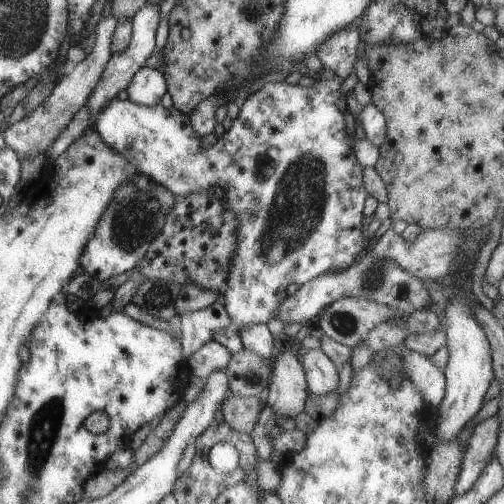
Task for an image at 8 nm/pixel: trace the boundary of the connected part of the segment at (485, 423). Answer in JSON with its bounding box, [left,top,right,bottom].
[453,414,499,497]

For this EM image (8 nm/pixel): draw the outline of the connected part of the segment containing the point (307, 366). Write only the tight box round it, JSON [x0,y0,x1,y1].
[300,348,338,395]

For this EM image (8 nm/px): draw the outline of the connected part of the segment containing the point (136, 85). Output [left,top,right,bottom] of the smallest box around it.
[125,68,166,106]

